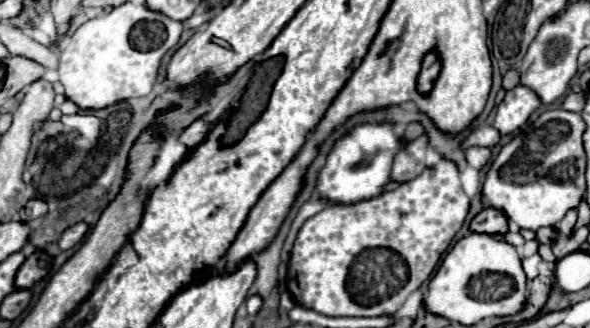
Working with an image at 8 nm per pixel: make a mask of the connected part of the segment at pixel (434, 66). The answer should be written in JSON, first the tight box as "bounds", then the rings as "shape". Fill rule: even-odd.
{"bounds":[418,53,440,93],"shape":[[[428,53],[424,57],[422,71],[420,71],[420,77],[418,77],[418,91],[420,93],[428,93],[432,89],[432,83],[438,77],[438,71],[440,71],[440,61],[438,61],[436,53]]]}

